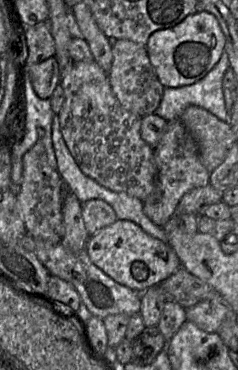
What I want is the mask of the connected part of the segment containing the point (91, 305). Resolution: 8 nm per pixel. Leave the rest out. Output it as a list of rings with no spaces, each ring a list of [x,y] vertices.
[[[28,234],[20,240],[20,246],[33,252],[49,270],[51,276],[57,276],[75,287],[82,301],[81,313],[85,316],[95,316],[105,319],[107,316],[114,314],[126,314],[131,317],[140,313],[140,293],[111,279],[92,263],[86,250],[72,252],[66,249],[61,243],[56,245],[43,243]]]

